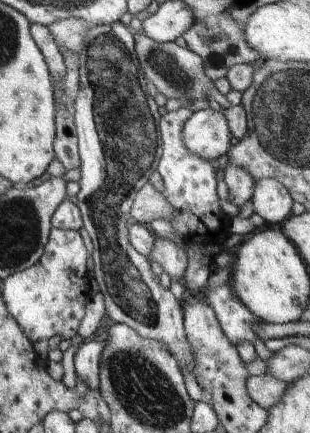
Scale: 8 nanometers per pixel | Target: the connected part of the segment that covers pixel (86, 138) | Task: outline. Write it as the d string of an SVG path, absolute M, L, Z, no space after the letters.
M121 21L91 26L85 37L84 49L80 52L80 89L74 104L74 123L81 159L79 208L82 223L94 246L94 273L91 277L97 281L103 295L108 321L126 324L146 339L161 341L178 360L179 366L195 375L196 358L186 337L182 304L170 288L161 285L159 277L151 271L149 258L137 253L128 239L128 226L132 218L130 208L135 200L135 196L128 193L150 168L157 149L156 125L151 115L153 110L157 110L157 104L153 106L151 100L147 100L147 78L133 54L133 37L134 32Z

